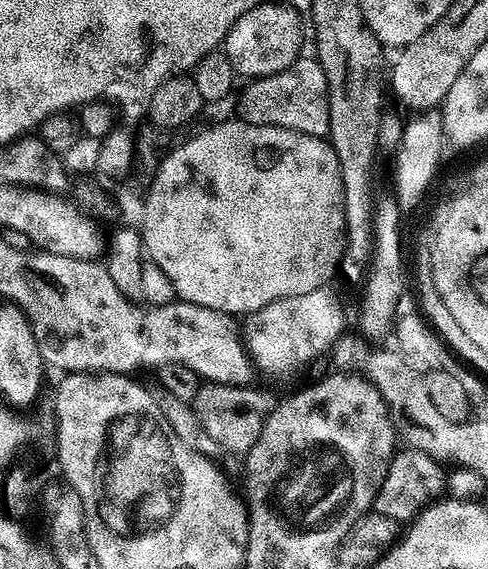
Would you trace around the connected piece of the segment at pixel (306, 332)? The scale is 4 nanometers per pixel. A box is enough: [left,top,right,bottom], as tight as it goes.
[243,287,345,376]

